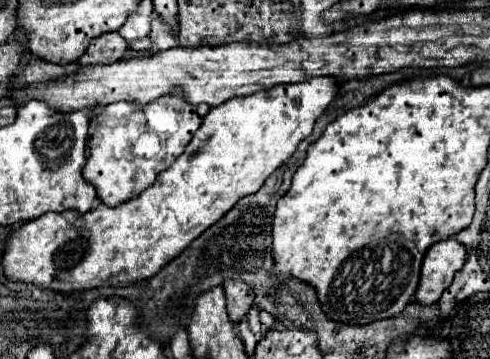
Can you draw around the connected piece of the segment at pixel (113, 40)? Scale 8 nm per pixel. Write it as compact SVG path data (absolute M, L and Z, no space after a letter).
M104 33L88 45L86 53L78 59L80 65L110 65L122 59L128 43L118 33Z

